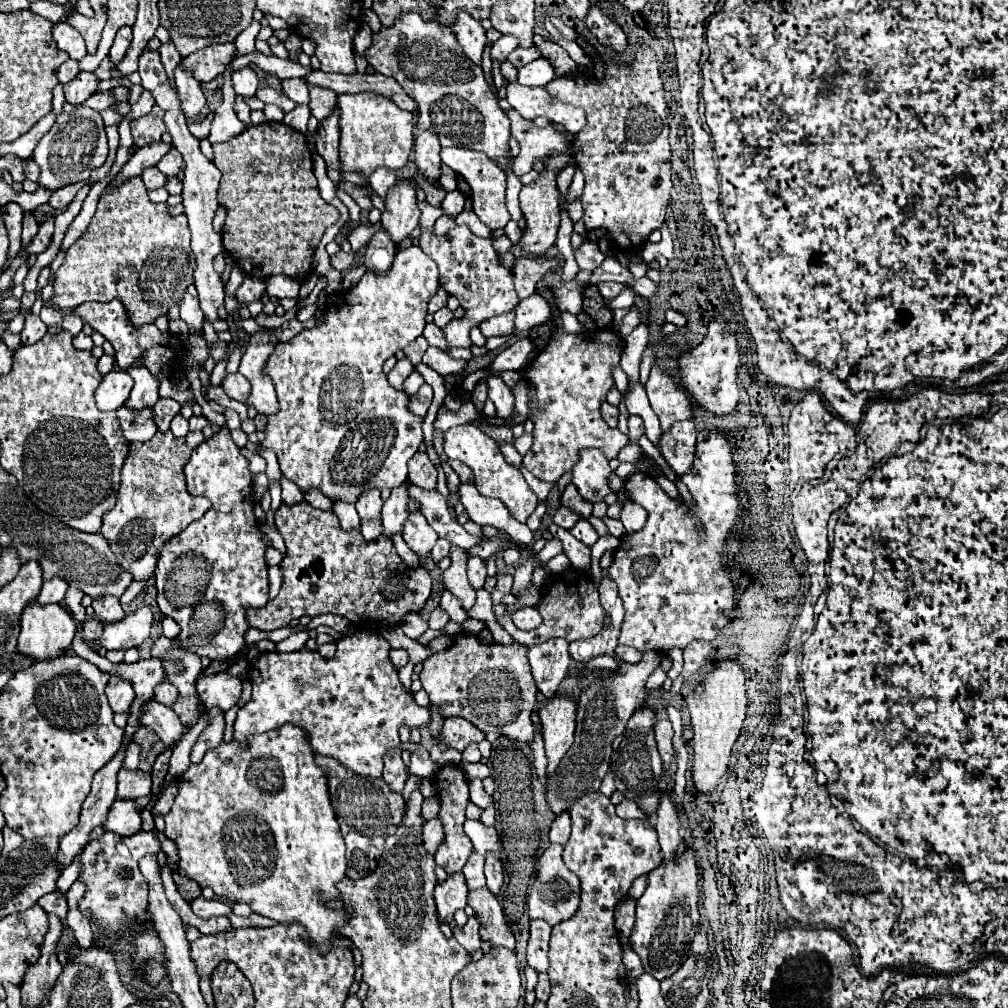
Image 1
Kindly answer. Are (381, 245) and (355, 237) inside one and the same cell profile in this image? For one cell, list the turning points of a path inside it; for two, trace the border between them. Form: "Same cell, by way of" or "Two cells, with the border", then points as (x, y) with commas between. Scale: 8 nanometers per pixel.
Two cells, with the border (362, 252), (365, 249), (366, 245), (369, 243), (369, 240), (371, 240), (371, 238), (377, 232), (379, 232), (380, 229), (382, 229)

